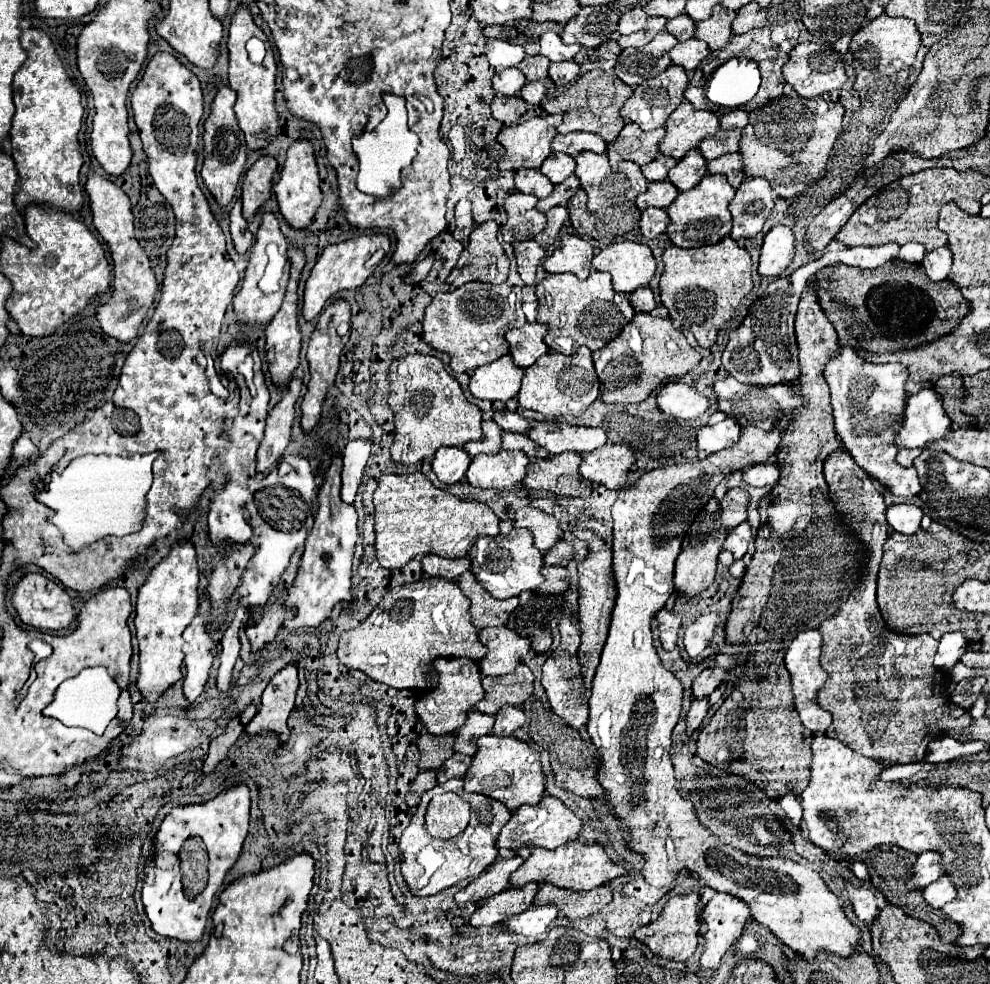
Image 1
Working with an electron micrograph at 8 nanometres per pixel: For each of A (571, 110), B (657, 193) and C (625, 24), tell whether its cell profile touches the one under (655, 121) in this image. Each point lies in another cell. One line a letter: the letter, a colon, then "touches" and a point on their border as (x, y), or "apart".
A: touches (623, 105)
B: apart
C: apart

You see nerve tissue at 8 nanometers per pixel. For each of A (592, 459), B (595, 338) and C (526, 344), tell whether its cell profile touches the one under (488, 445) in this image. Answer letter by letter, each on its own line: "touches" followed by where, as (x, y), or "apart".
A: apart
B: apart
C: apart

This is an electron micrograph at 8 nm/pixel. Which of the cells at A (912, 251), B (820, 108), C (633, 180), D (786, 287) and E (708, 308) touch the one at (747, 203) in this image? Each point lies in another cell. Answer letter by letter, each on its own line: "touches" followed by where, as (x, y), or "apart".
A: apart
B: touches (767, 182)
C: apart
D: apart
E: touches (734, 238)

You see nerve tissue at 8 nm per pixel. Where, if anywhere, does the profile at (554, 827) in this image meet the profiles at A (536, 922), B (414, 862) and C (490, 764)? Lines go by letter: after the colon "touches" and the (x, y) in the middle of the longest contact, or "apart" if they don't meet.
A: apart
B: touches (501, 830)
C: touches (530, 804)

